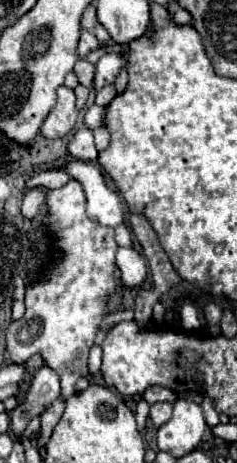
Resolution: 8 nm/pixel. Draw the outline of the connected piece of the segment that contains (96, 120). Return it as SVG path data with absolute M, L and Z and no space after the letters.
M99 105L89 107L87 113L85 113L85 125L87 125L89 129L97 129L97 127L101 127L101 125L103 125L103 113L105 113L105 109L99 107Z

